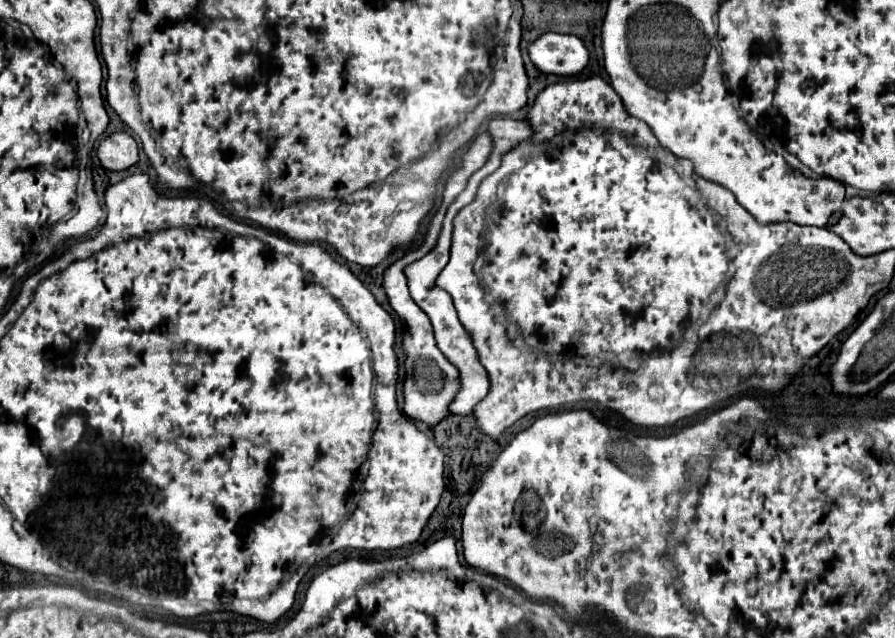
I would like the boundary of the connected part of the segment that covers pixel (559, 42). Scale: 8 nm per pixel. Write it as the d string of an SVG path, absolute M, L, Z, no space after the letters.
M545 33L529 45L529 57L541 73L575 77L589 65L589 51L575 35Z

